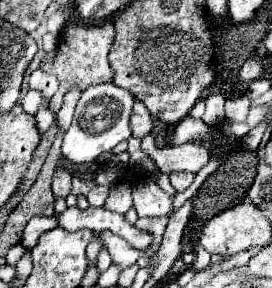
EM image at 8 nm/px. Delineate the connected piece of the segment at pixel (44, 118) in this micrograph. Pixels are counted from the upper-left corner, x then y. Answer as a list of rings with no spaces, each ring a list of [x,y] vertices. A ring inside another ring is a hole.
[[[43,104],[41,106],[41,110],[35,114],[35,120],[37,120],[37,128],[39,128],[39,132],[43,134],[53,122],[55,122],[55,116],[51,114],[51,110],[49,110],[49,106],[47,104]]]

